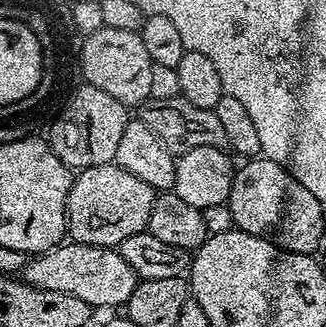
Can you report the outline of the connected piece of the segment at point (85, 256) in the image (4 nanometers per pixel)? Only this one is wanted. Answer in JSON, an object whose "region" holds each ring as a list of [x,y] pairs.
{"region":[[[72,241],[59,244],[52,250],[45,250],[42,254],[33,255],[20,271],[20,277],[30,286],[44,288],[48,292],[64,292],[64,296],[76,296],[92,308],[125,307],[140,281],[132,264],[128,264],[128,260],[124,260],[124,256],[117,249]]]}

